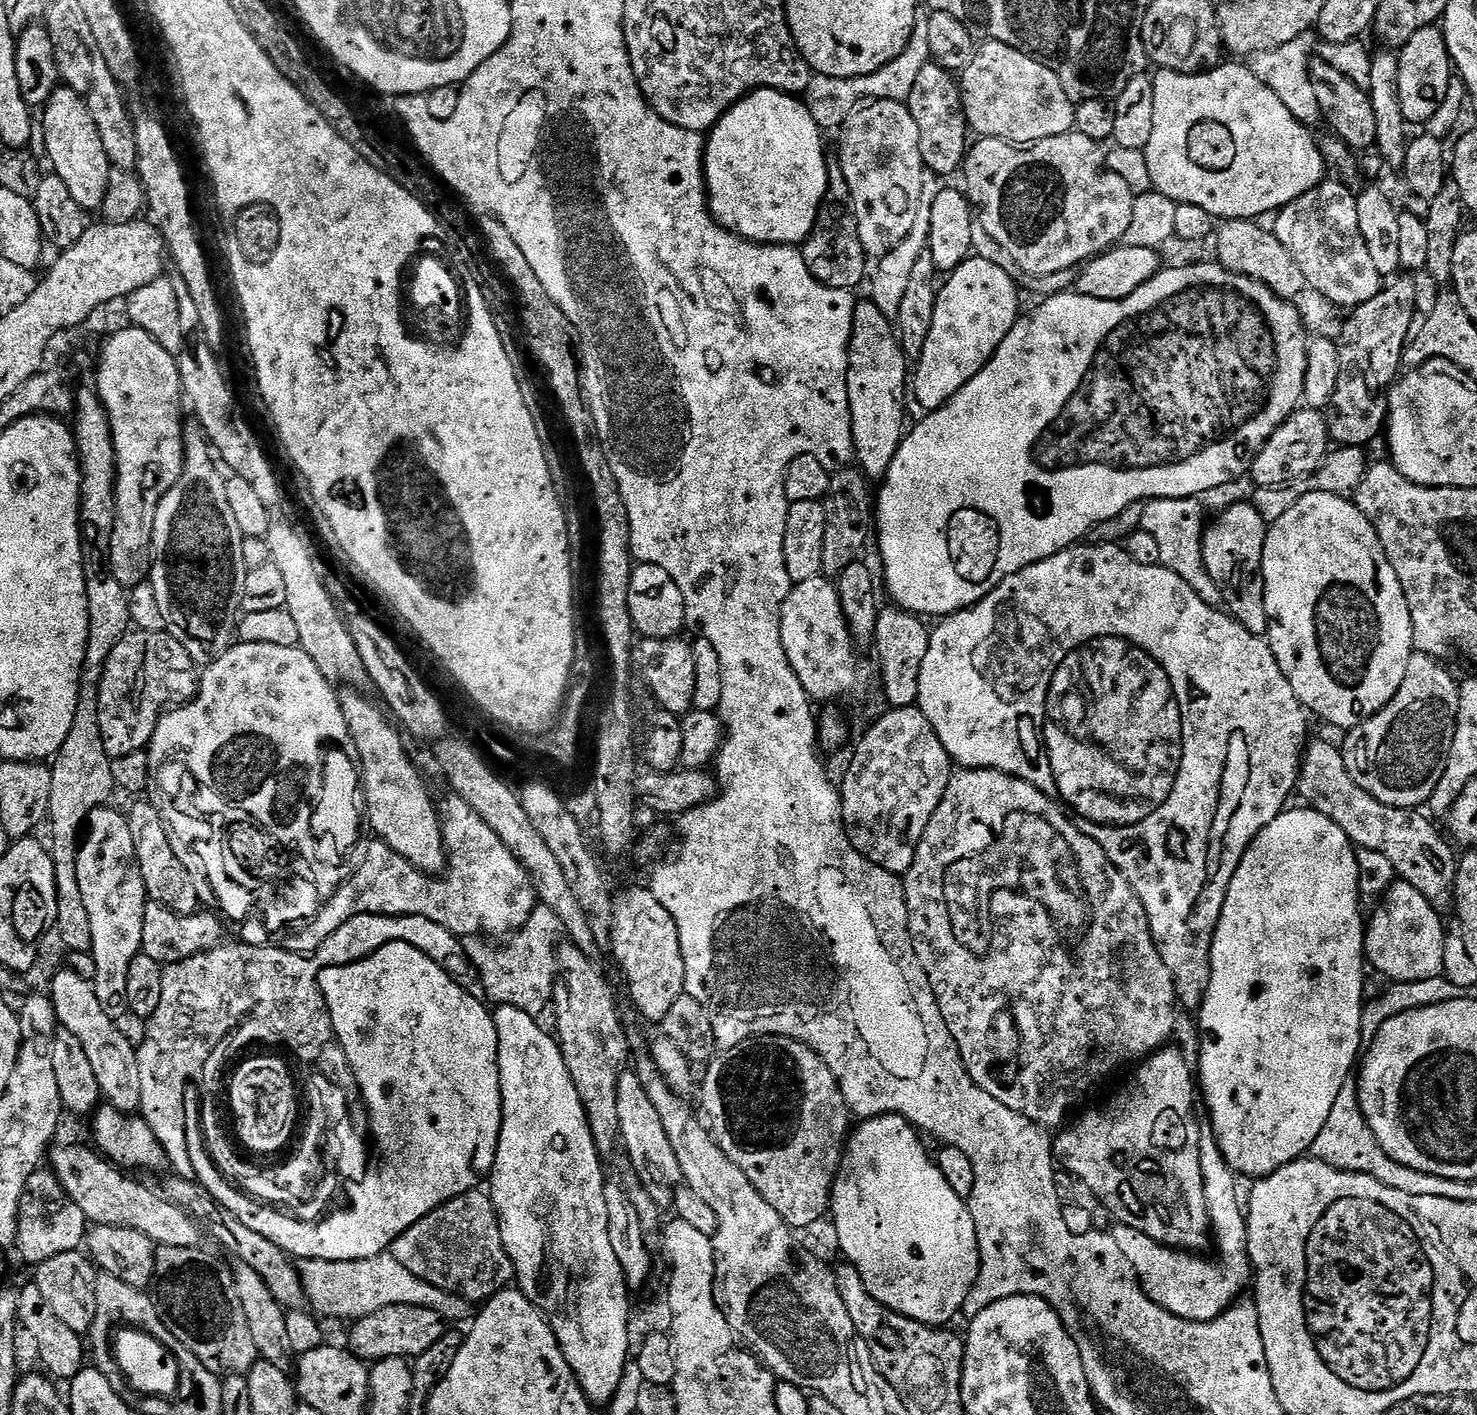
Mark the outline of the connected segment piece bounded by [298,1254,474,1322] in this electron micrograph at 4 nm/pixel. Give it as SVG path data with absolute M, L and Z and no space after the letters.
M390 1254L350 1262L302 1260L298 1269L307 1301L316 1306L315 1311L325 1312L328 1316L341 1316L347 1322L374 1314L374 1310L382 1310L382 1306L426 1306L448 1322L467 1321L474 1312L473 1301L451 1296L446 1290L438 1290L438 1286L430 1286L430 1282L422 1282L422 1278L414 1278L414 1274L410 1274L410 1270L406 1270L406 1266Z

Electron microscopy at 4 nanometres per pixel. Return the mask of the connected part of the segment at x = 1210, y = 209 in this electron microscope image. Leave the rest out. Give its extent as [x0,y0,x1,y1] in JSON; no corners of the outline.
[1144,62,1326,221]

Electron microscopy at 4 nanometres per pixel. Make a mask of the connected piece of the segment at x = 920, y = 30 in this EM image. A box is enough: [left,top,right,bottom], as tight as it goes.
[802,10,930,130]

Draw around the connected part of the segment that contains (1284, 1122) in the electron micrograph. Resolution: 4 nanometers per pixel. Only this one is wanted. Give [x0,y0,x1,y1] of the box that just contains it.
[1198,806,1366,1178]

